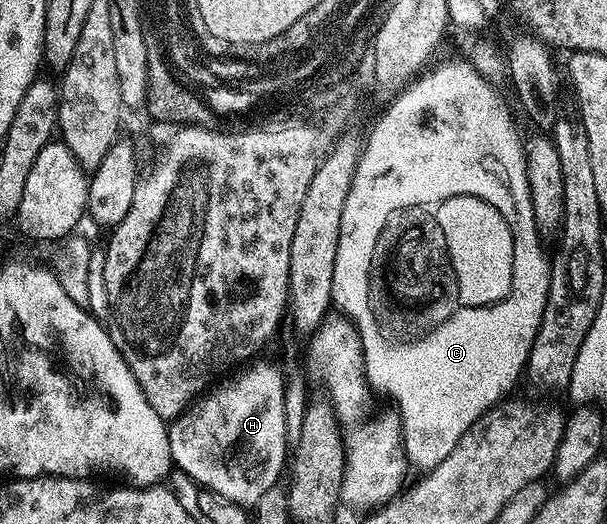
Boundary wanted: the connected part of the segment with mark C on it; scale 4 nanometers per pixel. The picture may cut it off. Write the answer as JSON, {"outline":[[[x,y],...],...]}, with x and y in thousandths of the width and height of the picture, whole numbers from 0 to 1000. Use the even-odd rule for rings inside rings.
{"outline":[[[756,118],[731,120],[727,128],[715,130],[713,126],[700,134],[695,147],[687,149],[679,162],[679,185],[662,185],[662,193],[656,193],[656,200],[643,208],[646,210],[643,219],[638,219],[633,210],[624,214],[623,225],[629,231],[629,239],[623,239],[623,250],[605,252],[600,290],[593,294],[580,359],[570,376],[570,391],[563,391],[563,437],[557,452],[557,490],[550,498],[547,574],[552,592],[560,592],[555,595],[562,603],[577,609],[585,618],[595,647],[603,651],[600,674],[603,723],[614,740],[621,739],[623,744],[634,746],[652,767],[652,777],[659,782],[656,805],[671,882],[677,889],[680,884],[685,891],[699,891],[692,895],[710,895],[727,884],[748,857],[748,849],[755,849],[758,836],[794,794],[812,782],[829,763],[824,760],[850,729],[858,729],[865,714],[870,676],[875,674],[881,639],[888,634],[895,592],[900,588],[901,555],[908,532],[906,494],[903,487],[896,489],[896,471],[890,466],[891,443],[880,422],[876,378],[867,345],[867,307],[858,252],[850,252],[842,223],[817,185],[817,170],[802,153],[792,149],[771,118]],[[758,357],[768,359],[768,372],[758,374]],[[692,372],[731,372],[736,378],[735,384],[703,401],[702,410],[710,420],[708,429],[697,429],[694,410],[699,406],[694,397],[689,397]],[[613,586],[626,599],[626,609],[636,622],[652,624],[661,616],[659,632],[666,639],[699,639],[703,632],[713,632],[700,647],[689,649],[680,658],[679,670],[669,672],[666,685],[659,685],[657,658],[639,656],[638,643],[626,634],[626,624],[619,618],[619,601],[613,595]]]}

